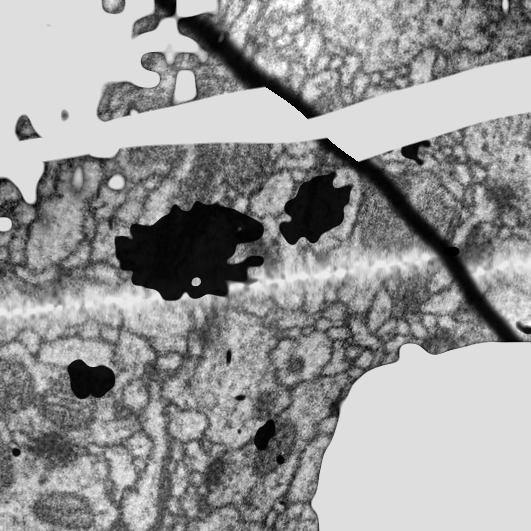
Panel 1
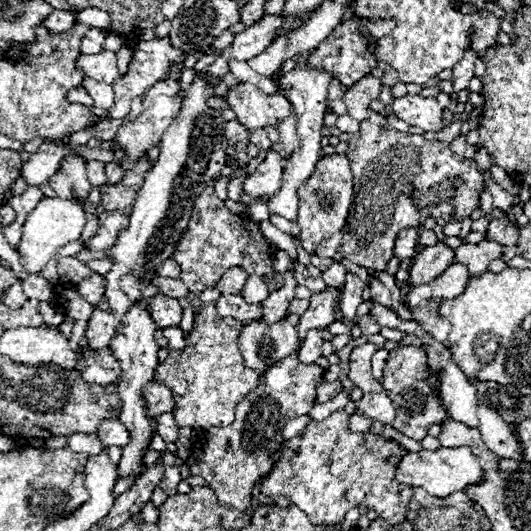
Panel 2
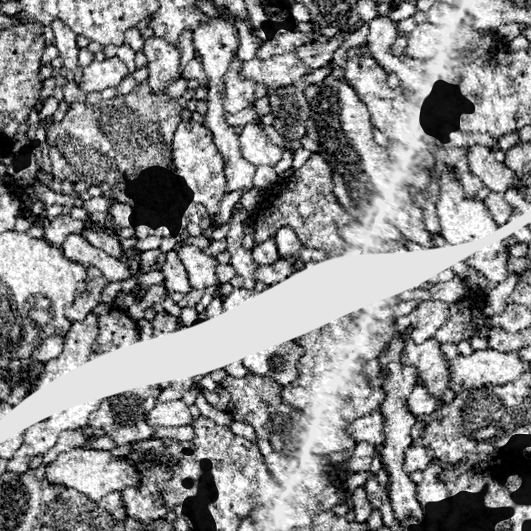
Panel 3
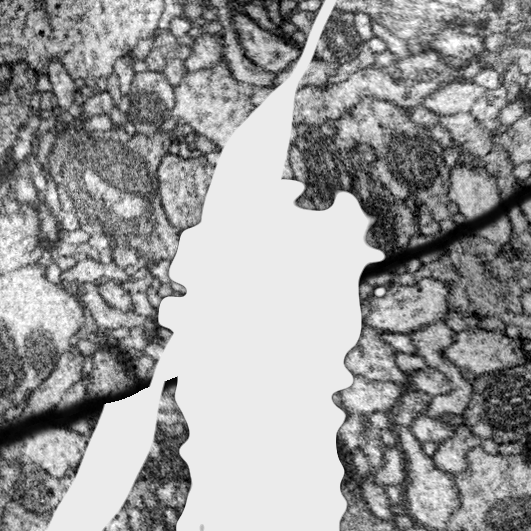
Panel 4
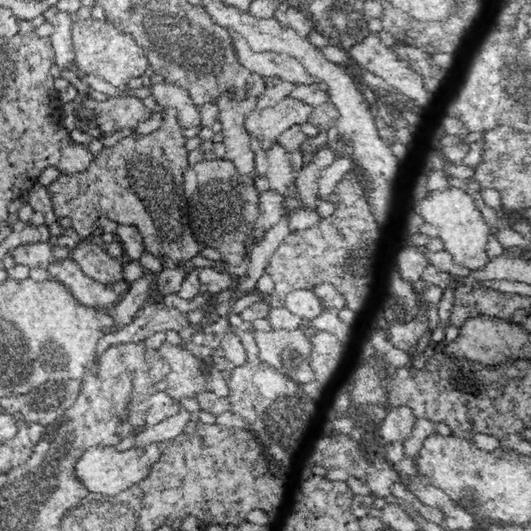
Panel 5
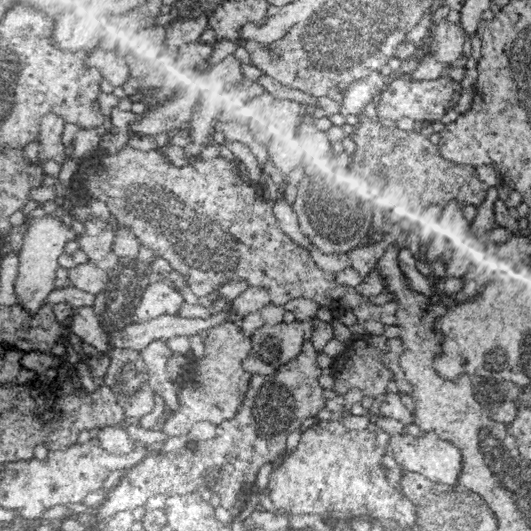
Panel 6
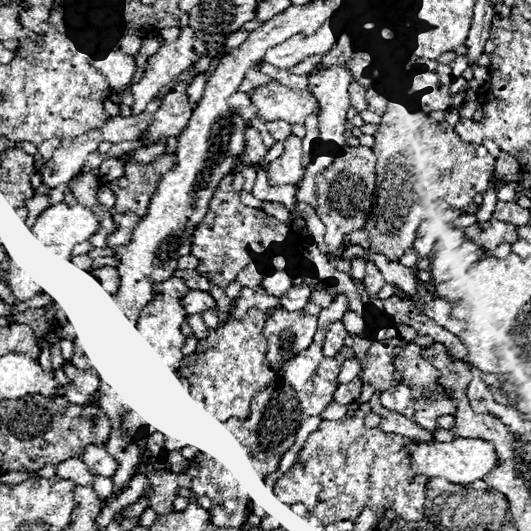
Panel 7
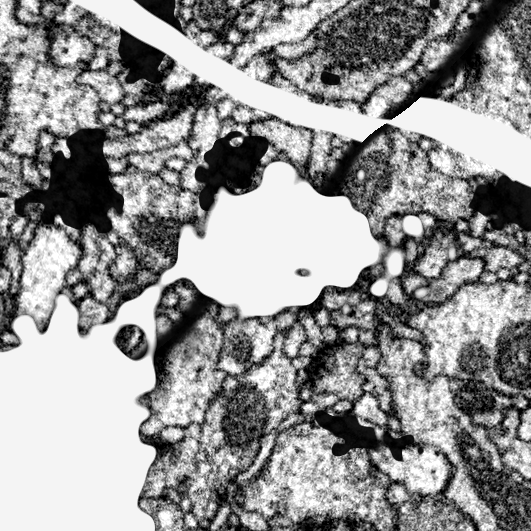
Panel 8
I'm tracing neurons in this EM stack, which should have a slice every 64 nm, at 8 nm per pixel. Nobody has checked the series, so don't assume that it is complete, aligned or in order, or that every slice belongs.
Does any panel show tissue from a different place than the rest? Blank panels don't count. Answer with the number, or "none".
none

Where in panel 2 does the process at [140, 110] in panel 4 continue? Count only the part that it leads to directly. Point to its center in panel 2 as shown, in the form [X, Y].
[357, 100]

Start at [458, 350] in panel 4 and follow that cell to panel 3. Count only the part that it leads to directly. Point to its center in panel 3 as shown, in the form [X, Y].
[482, 367]

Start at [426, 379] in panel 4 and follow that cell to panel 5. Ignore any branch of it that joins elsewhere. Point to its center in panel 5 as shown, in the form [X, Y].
[404, 337]

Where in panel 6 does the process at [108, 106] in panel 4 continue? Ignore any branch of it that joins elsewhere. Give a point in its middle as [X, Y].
[424, 101]

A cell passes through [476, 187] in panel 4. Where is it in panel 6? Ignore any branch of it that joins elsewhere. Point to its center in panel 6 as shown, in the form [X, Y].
[45, 240]

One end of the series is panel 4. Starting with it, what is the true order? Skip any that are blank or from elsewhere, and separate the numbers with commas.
4, 1, 3, 2, 7, 5, 8, 6

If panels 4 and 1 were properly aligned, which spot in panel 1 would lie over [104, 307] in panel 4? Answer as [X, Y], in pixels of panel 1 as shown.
[449, 295]

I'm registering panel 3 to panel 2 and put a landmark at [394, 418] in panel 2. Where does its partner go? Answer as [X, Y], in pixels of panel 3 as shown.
[147, 424]

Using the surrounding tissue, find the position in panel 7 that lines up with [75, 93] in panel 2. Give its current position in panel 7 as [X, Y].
[90, 93]

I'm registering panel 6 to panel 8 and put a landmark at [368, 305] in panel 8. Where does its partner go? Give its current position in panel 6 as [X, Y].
[395, 305]

